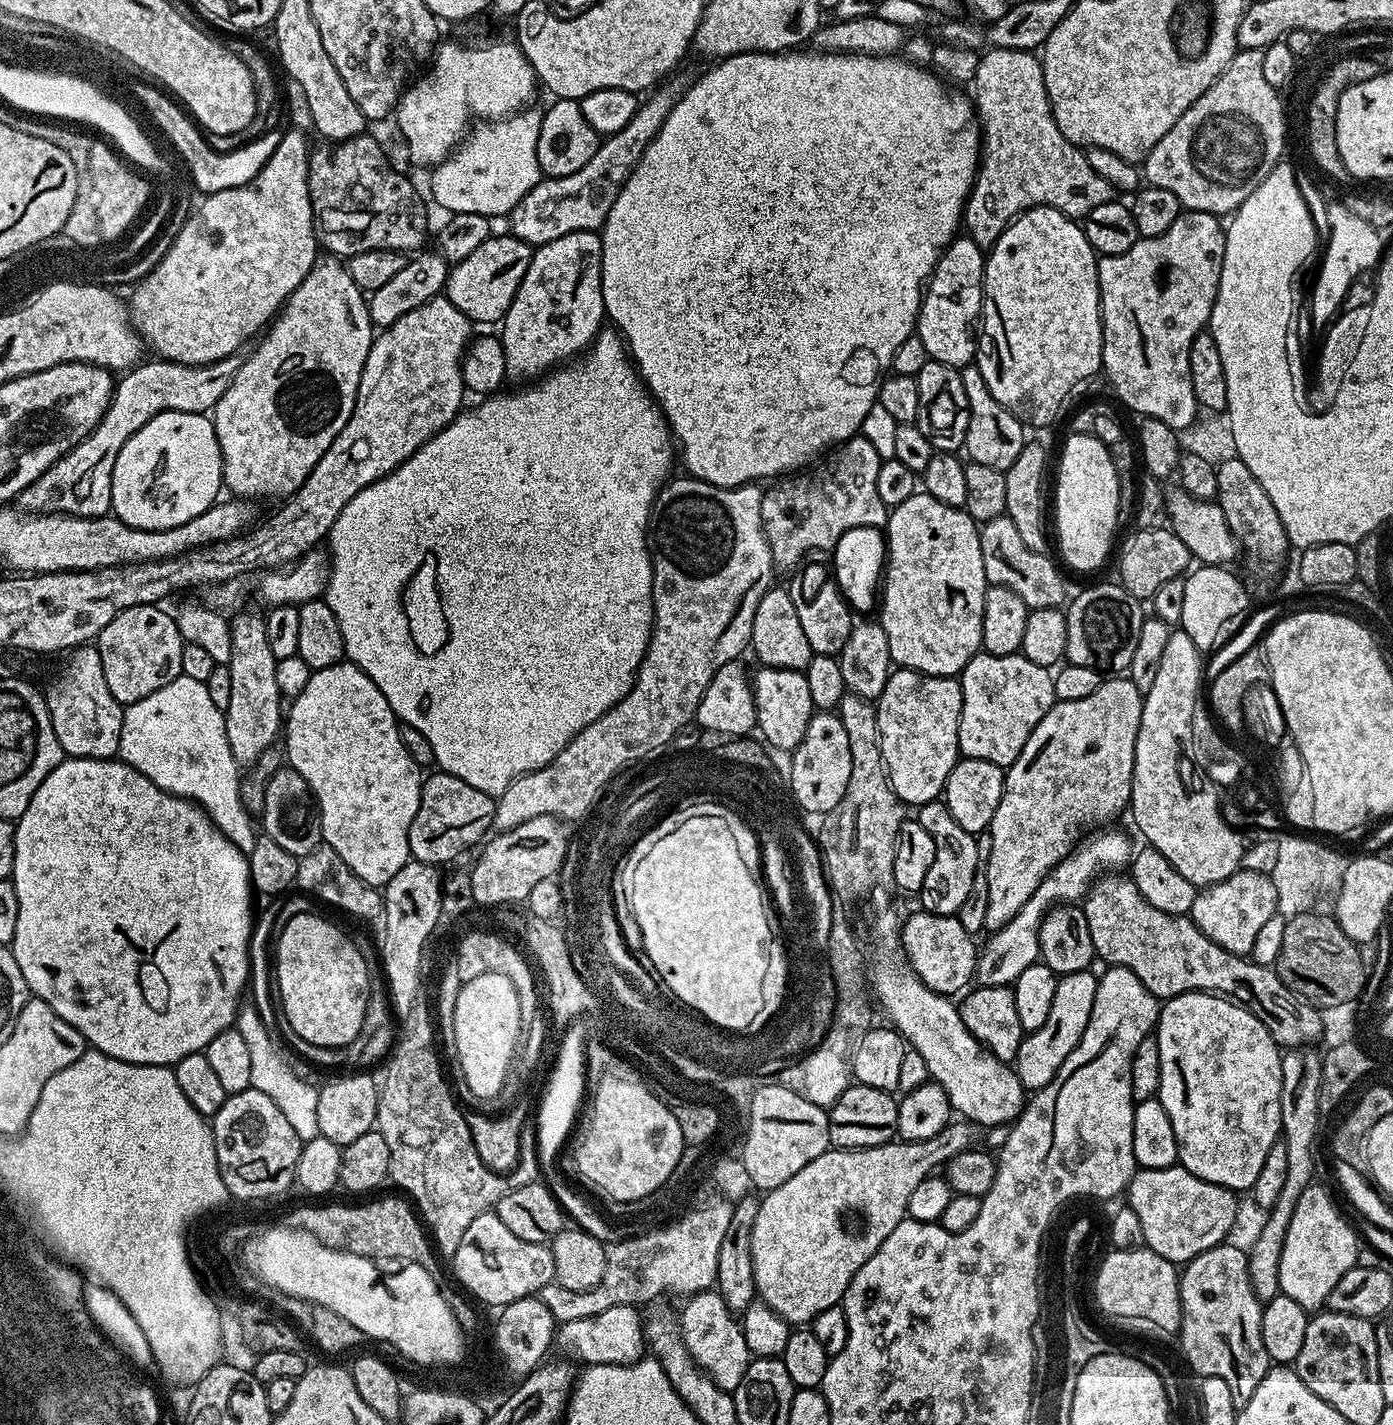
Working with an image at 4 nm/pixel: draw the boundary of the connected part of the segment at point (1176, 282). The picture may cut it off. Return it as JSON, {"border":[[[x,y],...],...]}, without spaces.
{"border":[[[1184,210],[1181,211],[1180,217],[1178,217],[1174,222],[1174,226],[1170,226],[1170,230],[1166,230],[1166,234],[1162,234],[1161,236],[1146,236],[1139,239],[1134,246],[1130,246],[1130,250],[1126,250],[1126,254],[1118,254],[1117,256],[1100,256],[1099,259],[1097,259],[1098,286],[1100,287],[1100,317],[1102,318],[1102,358],[1104,359],[1102,372],[1103,375],[1108,375],[1108,380],[1112,383],[1112,388],[1116,391],[1117,398],[1120,399],[1130,411],[1137,412],[1137,417],[1157,420],[1158,422],[1166,422],[1166,426],[1170,426],[1177,430],[1190,426],[1197,418],[1198,405],[1194,398],[1194,382],[1190,382],[1190,346],[1194,346],[1194,338],[1198,338],[1198,334],[1208,328],[1208,319],[1214,310],[1215,296],[1218,294],[1219,288],[1219,278],[1222,276],[1223,252],[1226,250],[1226,238],[1224,237],[1225,231],[1226,228],[1222,223],[1221,217],[1211,216],[1208,212],[1189,212]]]}

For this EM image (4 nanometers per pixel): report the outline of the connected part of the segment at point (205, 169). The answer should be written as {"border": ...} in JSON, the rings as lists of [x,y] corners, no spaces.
{"border":[[[156,87],[153,92],[144,92],[144,100],[148,100],[146,110],[152,108],[150,113],[156,112],[156,118],[151,123],[153,125],[164,124],[164,128],[168,128],[168,135],[164,137],[164,140],[169,145],[173,144],[176,147],[175,155],[182,161],[183,167],[192,177],[195,191],[200,191],[200,194],[221,192],[248,185],[250,178],[254,178],[258,174],[258,170],[262,170],[262,166],[266,166],[270,154],[274,154],[274,150],[278,150],[284,137],[284,132],[280,130],[277,132],[265,131],[241,148],[235,148],[229,152],[216,152],[209,146],[205,133],[197,127],[191,115],[171,95],[165,94],[159,87]]]}

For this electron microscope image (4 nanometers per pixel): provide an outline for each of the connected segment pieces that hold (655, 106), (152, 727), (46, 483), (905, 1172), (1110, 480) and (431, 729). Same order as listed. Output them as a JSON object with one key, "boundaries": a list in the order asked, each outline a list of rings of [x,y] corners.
{"boundaries":[[[[667,84],[657,87],[647,97],[649,100],[637,107],[634,118],[630,118],[630,122],[626,122],[626,126],[622,126],[622,130],[618,130],[616,135],[607,137],[601,143],[594,158],[590,158],[590,162],[586,162],[582,170],[574,170],[574,174],[565,176],[540,179],[534,190],[530,190],[530,194],[526,194],[526,198],[522,198],[522,202],[518,202],[518,206],[514,206],[507,217],[506,223],[512,227],[509,228],[511,235],[527,244],[539,246],[554,242],[554,238],[562,238],[562,234],[595,232],[603,228],[606,214],[610,214],[610,206],[614,206],[614,198],[618,198],[620,187],[680,98],[681,89]]],[[[182,674],[174,682],[166,682],[162,690],[127,705],[118,756],[138,774],[150,778],[154,786],[199,804],[240,852],[254,850],[258,828],[252,825],[253,817],[240,797],[242,768],[230,750],[230,738],[226,738],[224,709],[214,706],[210,690],[202,682]]],[[[239,355],[227,356],[218,362],[209,364],[179,364],[173,360],[162,360],[159,358],[145,359],[136,365],[135,368],[129,368],[123,373],[124,376],[115,381],[112,390],[112,400],[108,403],[108,409],[103,418],[98,422],[98,426],[78,446],[74,446],[62,458],[50,466],[26,490],[22,490],[18,497],[18,504],[25,513],[43,514],[45,512],[61,512],[64,516],[107,516],[112,512],[112,471],[114,470],[114,458],[118,458],[118,450],[126,446],[133,434],[142,430],[150,418],[154,418],[163,412],[185,412],[186,414],[205,414],[211,413],[215,408],[218,398],[226,394],[226,386],[234,382],[234,374],[238,374],[242,363]]],[[[968,1122],[956,1123],[948,1123],[937,1136],[926,1138],[922,1142],[906,1140],[903,1142],[879,1144],[873,1148],[832,1148],[822,1154],[818,1154],[818,1158],[814,1158],[814,1162],[806,1162],[806,1166],[802,1166],[802,1170],[798,1170],[798,1174],[794,1174],[794,1178],[786,1178],[786,1182],[782,1182],[782,1186],[767,1189],[763,1193],[760,1200],[760,1209],[752,1223],[752,1265],[754,1266],[754,1286],[756,1287],[757,1297],[763,1300],[766,1306],[770,1306],[783,1320],[788,1321],[789,1325],[792,1326],[811,1325],[812,1320],[819,1312],[837,1307],[843,1301],[854,1274],[858,1274],[858,1270],[874,1254],[874,1250],[878,1250],[878,1246],[882,1246],[882,1242],[886,1242],[890,1230],[894,1230],[894,1226],[898,1226],[898,1222],[902,1222],[908,1216],[908,1199],[910,1194],[918,1187],[918,1182],[927,1180],[929,1176],[933,1175],[940,1163],[941,1167],[945,1162],[951,1160],[952,1157],[969,1151],[973,1147],[973,1125]]],[[[1086,434],[1069,435],[1069,440],[1065,442],[1064,449],[1060,452],[1060,473],[1056,476],[1056,536],[1054,532],[1054,540],[1060,543],[1059,559],[1069,564],[1076,572],[1092,572],[1095,568],[1100,568],[1104,564],[1104,559],[1108,556],[1108,551],[1113,551],[1114,541],[1117,539],[1116,523],[1118,522],[1118,506],[1120,505],[1120,479],[1114,470],[1114,462],[1112,456],[1108,453],[1108,447],[1104,445],[1098,438],[1087,436]]],[[[601,330],[596,339],[592,341],[592,347],[579,358],[541,375],[539,379],[527,386],[517,388],[520,388],[517,392],[501,390],[481,399],[484,401],[477,408],[472,408],[469,412],[468,409],[459,412],[438,434],[431,436],[414,456],[411,456],[408,461],[402,462],[396,467],[396,471],[380,480],[380,492],[412,492],[412,484],[460,484],[460,460],[468,460],[468,464],[472,464],[472,484],[468,484],[468,500],[472,500],[472,508],[460,508],[460,524],[360,524],[360,508],[356,508],[355,500],[358,498],[358,494],[354,494],[354,498],[350,498],[350,502],[346,502],[342,514],[338,514],[338,518],[332,524],[326,537],[326,545],[328,544],[326,552],[330,557],[330,567],[326,572],[322,597],[330,606],[330,610],[334,610],[334,618],[338,618],[338,630],[342,630],[345,657],[351,663],[357,664],[370,678],[370,682],[374,682],[374,686],[378,686],[378,690],[382,690],[382,698],[386,698],[386,702],[390,702],[390,710],[394,710],[394,714],[401,724],[409,724],[414,726],[414,730],[426,734],[426,742],[430,742],[430,750],[434,750],[435,767],[439,771],[450,773],[454,778],[462,778],[462,782],[474,786],[474,790],[482,790],[493,798],[500,797],[520,776],[534,770],[542,770],[583,728],[590,726],[590,722],[594,722],[606,710],[610,710],[622,698],[626,698],[626,694],[630,694],[630,690],[636,684],[640,663],[644,661],[644,651],[648,648],[652,637],[652,554],[648,550],[648,515],[660,489],[668,483],[673,475],[672,456],[674,460],[674,437],[668,426],[668,420],[649,394],[644,381],[640,379],[640,373],[636,371],[636,366],[632,363],[632,357],[628,354],[624,340],[615,330]]]]}

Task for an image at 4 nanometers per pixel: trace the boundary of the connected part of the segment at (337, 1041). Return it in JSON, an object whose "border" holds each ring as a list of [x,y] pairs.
{"border":[[[311,910],[299,912],[294,918],[290,918],[290,922],[286,922],[279,929],[280,941],[275,941],[274,944],[274,984],[277,988],[280,987],[280,1000],[278,996],[278,1004],[281,1008],[284,1007],[284,1016],[287,1027],[294,1030],[294,1034],[298,1034],[298,1038],[302,1038],[306,1042],[310,1042],[314,1046],[320,1047],[336,1047],[344,1048],[350,1041],[356,1037],[358,1030],[362,1030],[362,1022],[366,1014],[366,1006],[368,1005],[368,978],[370,975],[370,966],[362,958],[360,949],[355,939],[351,940],[342,929],[336,924],[331,924],[324,916],[315,916]]]}

